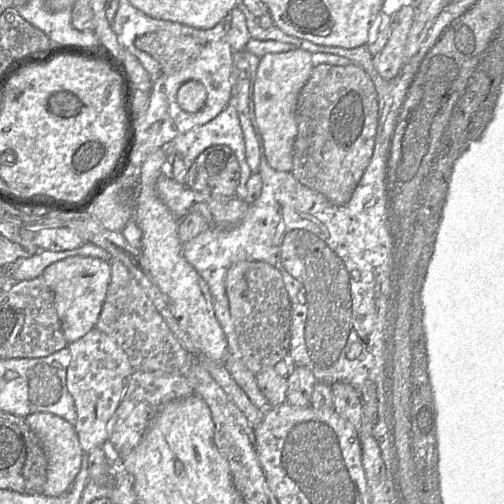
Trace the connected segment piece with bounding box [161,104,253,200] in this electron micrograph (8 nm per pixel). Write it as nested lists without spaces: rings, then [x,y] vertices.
[[[228,104],[221,113],[219,113],[208,123],[180,134],[167,145],[162,146],[161,148],[165,150],[168,157],[166,172],[163,174],[171,176],[172,155],[179,155],[183,159],[185,167],[188,170],[198,155],[200,155],[205,149],[215,145],[226,145],[235,153],[240,166],[240,179],[234,197],[244,200],[247,195],[246,184],[253,172],[251,171],[246,160],[243,132],[236,107],[233,104]]]

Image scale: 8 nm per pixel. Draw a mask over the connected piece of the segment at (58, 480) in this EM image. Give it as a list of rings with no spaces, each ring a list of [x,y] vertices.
[[[47,412],[33,413],[25,419],[39,438],[47,456],[47,479],[42,494],[52,497],[60,496],[71,488],[81,469],[84,452],[75,427],[63,418]]]

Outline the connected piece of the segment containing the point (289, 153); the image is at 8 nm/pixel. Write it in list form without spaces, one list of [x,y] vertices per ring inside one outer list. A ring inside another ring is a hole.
[[[303,49],[265,54],[259,60],[253,89],[254,112],[264,142],[266,159],[276,171],[292,172],[297,136],[296,105],[314,68],[311,53]]]

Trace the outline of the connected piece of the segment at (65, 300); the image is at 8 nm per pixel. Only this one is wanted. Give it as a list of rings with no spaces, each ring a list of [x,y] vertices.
[[[71,256],[48,266],[42,273],[54,294],[55,308],[68,344],[96,327],[110,282],[110,263],[87,256]]]

